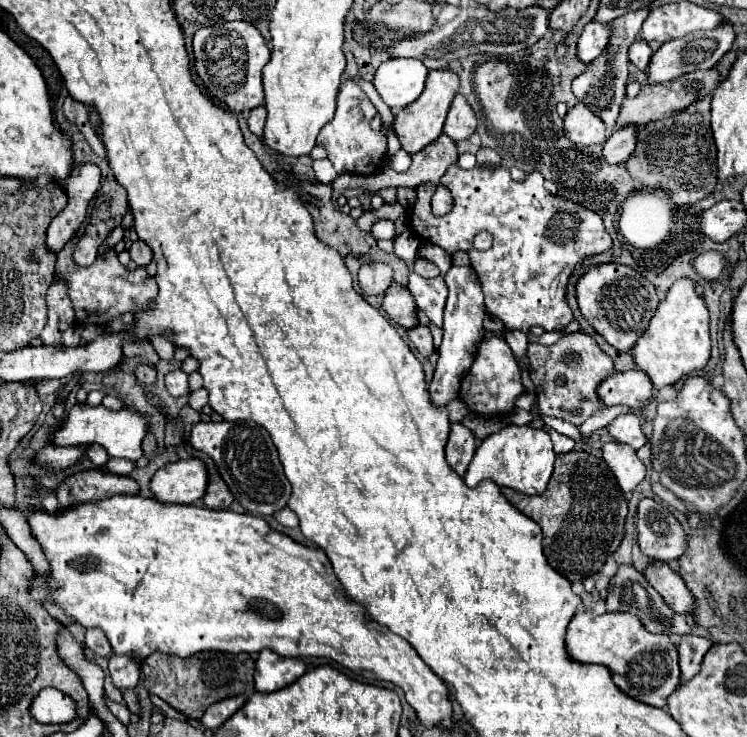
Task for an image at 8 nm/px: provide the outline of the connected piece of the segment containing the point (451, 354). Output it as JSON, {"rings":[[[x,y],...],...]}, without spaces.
{"rings":[[[451,266],[443,278],[445,278],[445,284],[449,288],[449,296],[447,296],[445,314],[443,314],[443,342],[437,350],[439,360],[437,360],[435,376],[433,376],[433,382],[429,388],[431,400],[437,406],[445,406],[447,402],[451,402],[459,396],[461,380],[469,372],[469,368],[475,360],[475,352],[485,336],[483,292],[481,292],[481,284],[479,284],[475,270],[471,266]]]}

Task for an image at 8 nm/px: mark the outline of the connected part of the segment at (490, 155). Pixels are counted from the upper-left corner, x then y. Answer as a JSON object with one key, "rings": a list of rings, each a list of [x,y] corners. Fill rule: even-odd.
{"rings":[[[482,148],[476,153],[477,165],[479,166],[499,166],[503,160],[490,148]]]}

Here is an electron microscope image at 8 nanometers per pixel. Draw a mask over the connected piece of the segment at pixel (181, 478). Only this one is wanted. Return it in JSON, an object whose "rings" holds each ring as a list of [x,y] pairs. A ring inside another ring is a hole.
{"rings":[[[197,458],[177,460],[159,468],[149,490],[161,504],[193,504],[203,498],[207,488],[207,468]]]}

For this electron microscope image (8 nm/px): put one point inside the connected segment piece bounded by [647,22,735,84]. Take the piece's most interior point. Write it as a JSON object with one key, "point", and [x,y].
{"point":[701,50]}

